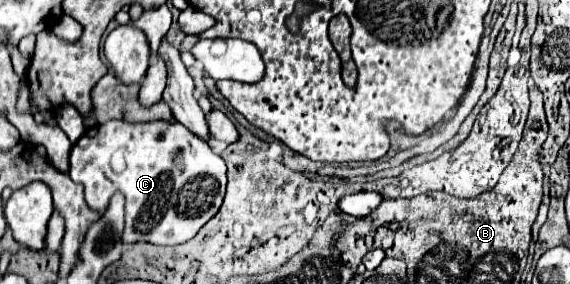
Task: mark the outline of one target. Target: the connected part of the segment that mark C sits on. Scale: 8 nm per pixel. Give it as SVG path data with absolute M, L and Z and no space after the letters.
M108 120L106 124L92 126L84 132L84 136L74 144L70 152L70 178L76 184L84 186L84 198L88 206L100 214L108 210L110 198L120 192L126 198L126 226L122 232L122 242L152 242L164 246L182 244L198 234L198 230L216 216L222 206L226 192L226 164L224 160L208 146L208 142L200 140L194 132L188 132L180 122L122 122Z

